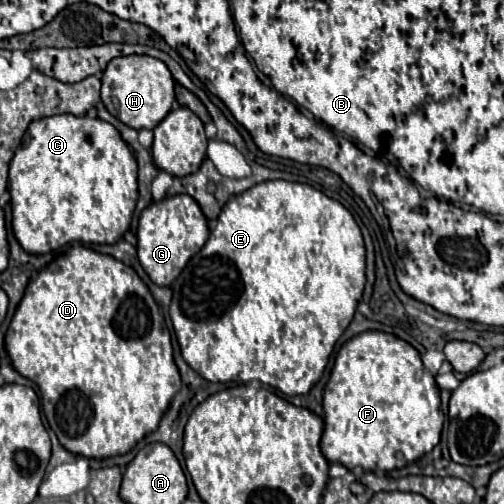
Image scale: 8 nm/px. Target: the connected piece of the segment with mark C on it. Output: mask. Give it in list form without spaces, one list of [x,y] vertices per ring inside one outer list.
[[[54,115],[32,121],[10,163],[12,231],[28,253],[48,253],[70,241],[114,243],[130,227],[138,199],[137,178],[137,161],[114,125],[86,115]]]

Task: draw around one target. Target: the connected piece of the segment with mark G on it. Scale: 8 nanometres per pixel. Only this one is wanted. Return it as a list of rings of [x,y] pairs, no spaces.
[[[174,195],[174,197],[164,197],[162,201],[154,201],[142,211],[138,223],[136,237],[138,237],[140,265],[156,285],[168,287],[186,267],[190,257],[204,247],[208,235],[210,229],[206,217],[200,211],[196,199],[192,199],[190,195]]]

